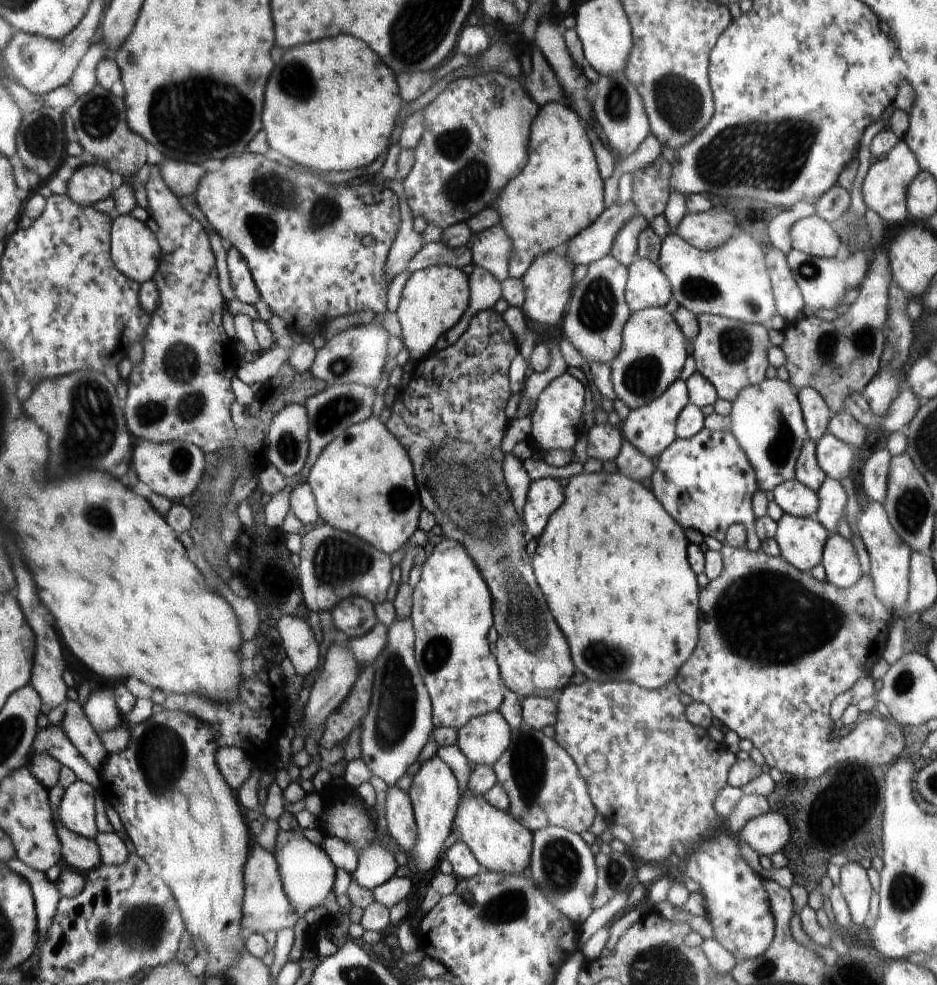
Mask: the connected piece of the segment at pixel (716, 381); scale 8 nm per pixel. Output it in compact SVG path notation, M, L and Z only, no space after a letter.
M697 314L696 316L698 324L701 325L700 335L692 340L691 345L692 356L696 361L696 371L714 386L718 399L732 403L746 388L761 384L764 380L764 372L768 368L766 350L770 346L768 332L762 324L749 324L740 320L710 314Z

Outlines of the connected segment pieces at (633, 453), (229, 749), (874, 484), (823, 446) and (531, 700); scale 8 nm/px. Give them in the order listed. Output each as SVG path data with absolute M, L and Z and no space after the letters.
M626 440L625 444L622 444L622 449L615 462L621 474L630 476L632 480L638 480L638 482L651 478L656 471L656 461L640 452L630 440Z
M234 746L221 747L217 753L217 762L234 790L240 789L254 768L253 761L248 755Z
M884 447L872 454L864 466L864 492L870 500L880 505L883 505L886 499L890 464L890 452Z
M824 434L817 441L817 458L822 470L829 478L842 481L852 475L856 450L838 440L832 434Z
M526 696L521 700L521 708L523 723L536 731L557 723L558 706L550 698Z

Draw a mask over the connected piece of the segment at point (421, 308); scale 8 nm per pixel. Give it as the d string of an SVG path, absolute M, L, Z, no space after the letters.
M448 265L430 266L414 272L408 278L395 314L401 326L403 346L410 351L412 358L426 357L436 340L462 318L469 300L468 275L458 268Z

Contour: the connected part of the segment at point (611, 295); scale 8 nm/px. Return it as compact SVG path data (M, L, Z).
M607 255L597 263L590 264L586 276L574 288L564 320L564 332L566 339L588 363L611 365L620 353L622 330L633 313L625 301L628 280L629 269L614 256Z

